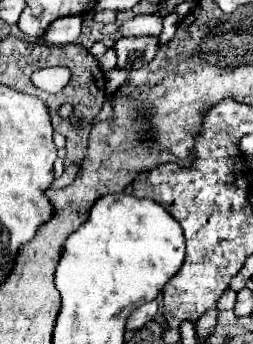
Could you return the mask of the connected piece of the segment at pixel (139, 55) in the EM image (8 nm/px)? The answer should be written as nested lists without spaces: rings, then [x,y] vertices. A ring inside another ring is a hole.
[[[128,36],[120,38],[114,48],[118,52],[118,66],[132,70],[148,64],[154,58],[156,50],[160,48],[160,40],[158,36]]]

